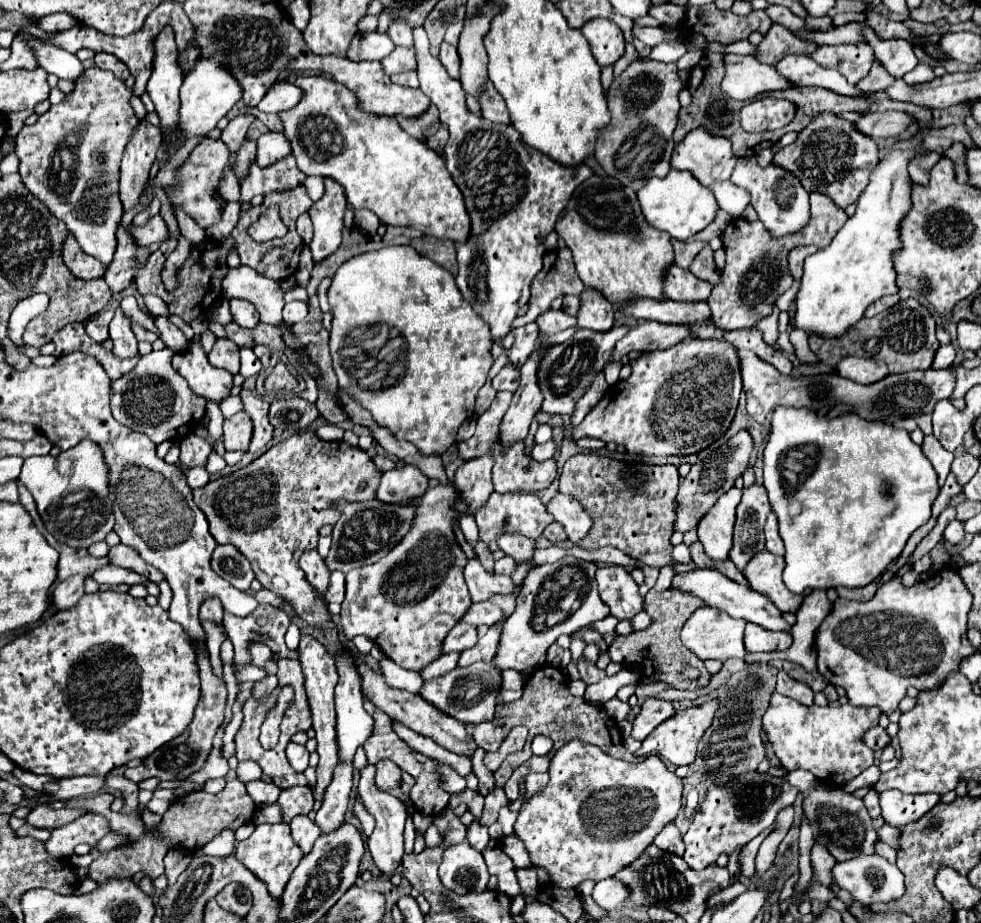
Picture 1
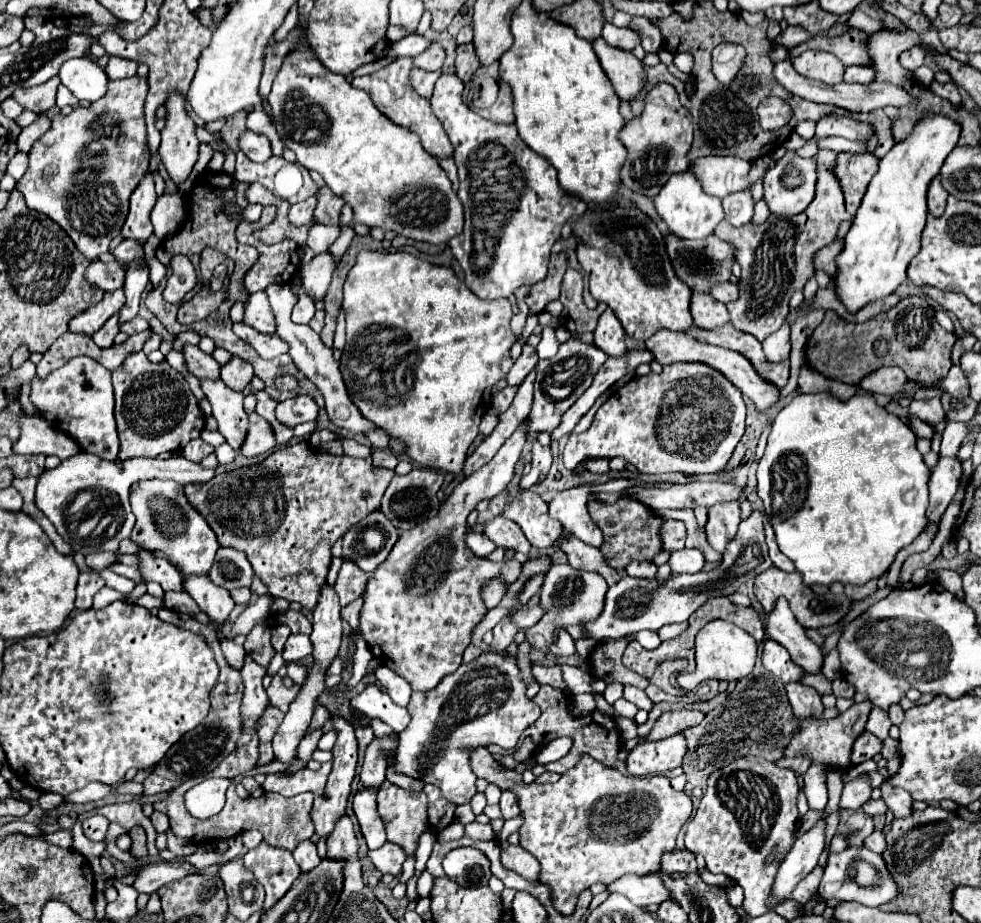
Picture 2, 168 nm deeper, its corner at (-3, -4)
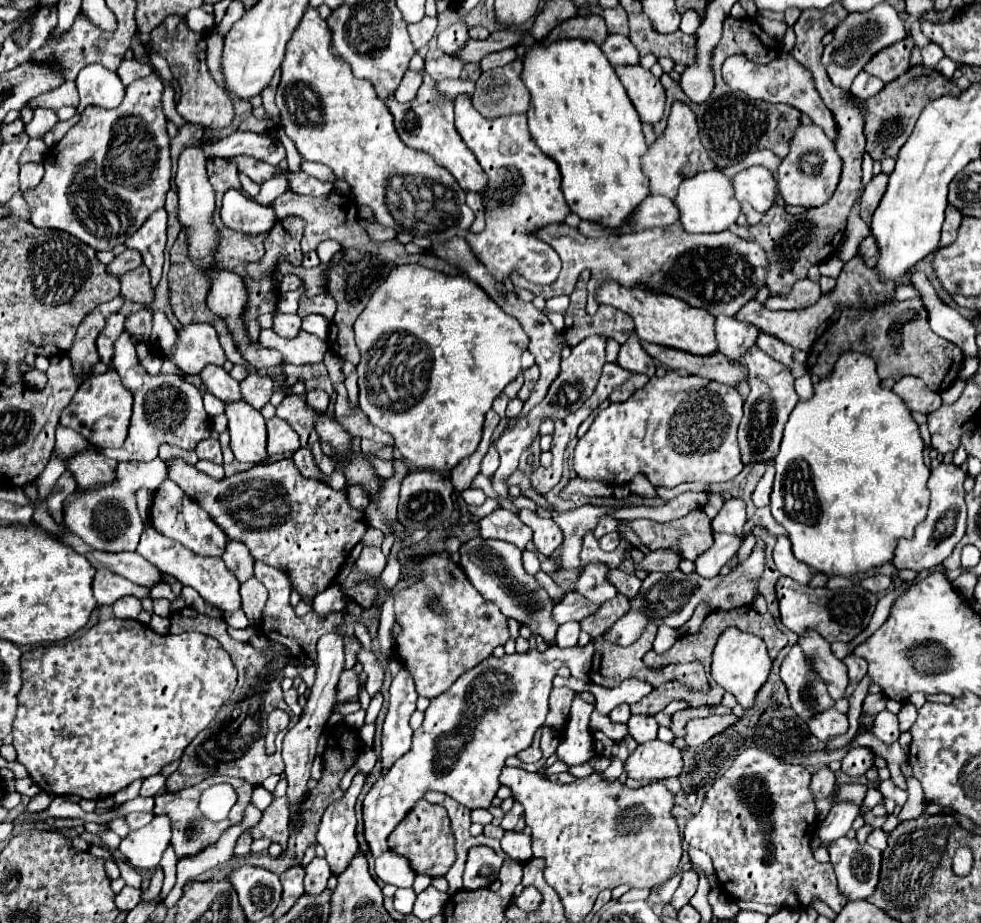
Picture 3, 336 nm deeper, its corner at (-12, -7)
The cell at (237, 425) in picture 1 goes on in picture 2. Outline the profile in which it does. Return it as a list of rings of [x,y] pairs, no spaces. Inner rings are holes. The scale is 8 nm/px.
[[[256,412],[248,416],[248,434],[244,438],[244,446],[240,446],[240,454],[244,456],[256,456],[272,450],[276,446],[270,424],[260,418]]]

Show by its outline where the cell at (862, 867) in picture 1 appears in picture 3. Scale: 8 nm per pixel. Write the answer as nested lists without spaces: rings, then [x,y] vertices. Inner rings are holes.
[[[841,837],[829,845],[831,863],[839,879],[839,891],[849,901],[867,899],[879,883],[881,851],[871,845],[859,845],[855,839]]]

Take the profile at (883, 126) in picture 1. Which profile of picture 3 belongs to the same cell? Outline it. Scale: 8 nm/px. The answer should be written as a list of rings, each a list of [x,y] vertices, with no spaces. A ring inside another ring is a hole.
[[[781,53],[775,61],[771,61],[767,65],[753,63],[749,59],[745,59],[743,55],[731,55],[723,63],[723,81],[731,89],[741,91],[741,93],[745,93],[745,95],[749,95],[753,99],[763,99],[763,101],[769,101],[769,103],[787,103],[787,105],[799,109],[813,123],[821,125],[831,139],[835,139],[833,113],[821,101],[821,95],[817,93],[817,89],[813,85],[813,75],[809,75],[809,71],[801,63],[797,63],[791,53]]]

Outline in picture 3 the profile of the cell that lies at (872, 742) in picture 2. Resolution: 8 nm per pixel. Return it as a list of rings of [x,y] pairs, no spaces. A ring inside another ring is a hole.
[[[857,747],[857,749],[851,749],[843,757],[841,769],[843,769],[843,773],[847,773],[851,777],[859,777],[859,775],[865,775],[865,771],[873,765],[873,759],[875,759],[875,755],[869,749]]]

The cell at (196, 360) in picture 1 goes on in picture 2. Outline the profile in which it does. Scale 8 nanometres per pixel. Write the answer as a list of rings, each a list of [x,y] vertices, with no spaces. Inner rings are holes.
[[[220,378],[216,380],[200,380],[200,388],[206,394],[210,406],[212,406],[212,416],[218,420],[218,432],[226,438],[226,442],[238,450],[244,442],[246,428],[248,428],[248,414],[242,408],[244,394],[236,390],[228,390]]]

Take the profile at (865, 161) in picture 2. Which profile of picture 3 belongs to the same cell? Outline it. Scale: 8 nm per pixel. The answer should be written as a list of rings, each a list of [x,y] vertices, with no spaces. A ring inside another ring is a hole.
[[[881,173],[881,175],[875,175],[871,179],[871,183],[865,187],[865,193],[863,193],[863,201],[861,201],[861,217],[865,219],[865,223],[871,227],[871,217],[881,201],[881,197],[885,195],[885,189],[887,189],[887,175]]]

